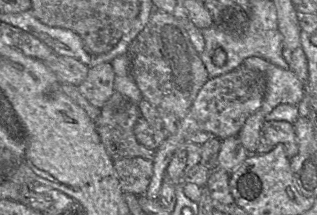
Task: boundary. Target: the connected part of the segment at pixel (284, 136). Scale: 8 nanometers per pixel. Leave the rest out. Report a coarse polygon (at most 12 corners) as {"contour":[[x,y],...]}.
{"contour":[[265,121],[257,154],[284,146],[289,159],[298,153],[293,123]]}

